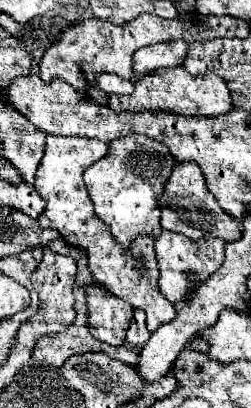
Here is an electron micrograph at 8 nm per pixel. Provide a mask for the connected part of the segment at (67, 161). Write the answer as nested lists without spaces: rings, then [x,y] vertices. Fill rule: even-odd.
[[[49,136],[43,160],[35,174],[35,190],[47,204],[37,220],[41,228],[57,230],[67,244],[85,248],[89,252],[89,268],[95,280],[101,282],[113,296],[129,302],[133,310],[143,310],[147,314],[149,332],[155,332],[161,324],[167,324],[173,316],[177,316],[177,310],[165,296],[161,296],[157,288],[157,260],[153,256],[153,236],[137,236],[129,248],[121,248],[119,244],[115,244],[109,228],[105,228],[105,224],[95,216],[93,202],[87,196],[83,184],[85,168],[89,168],[105,154],[107,144],[101,140]]]

